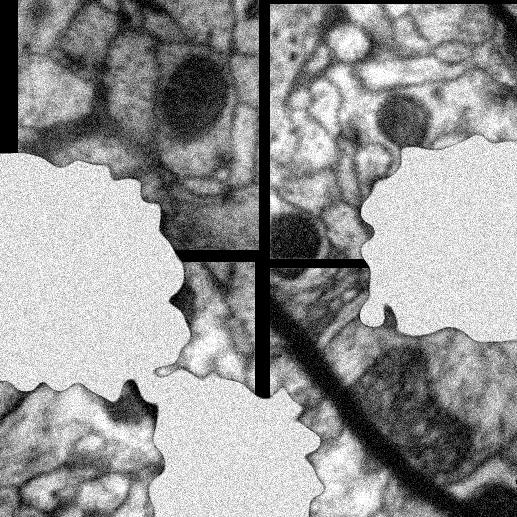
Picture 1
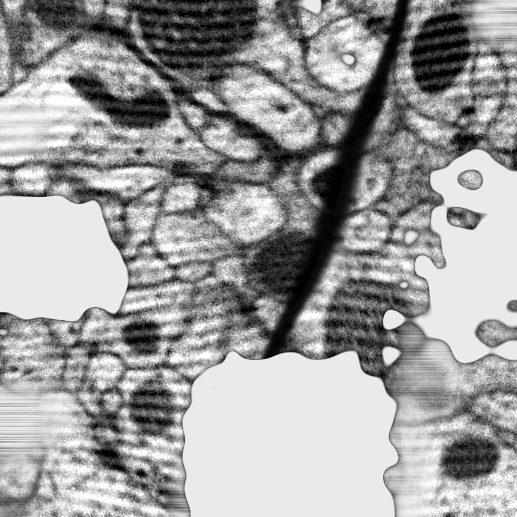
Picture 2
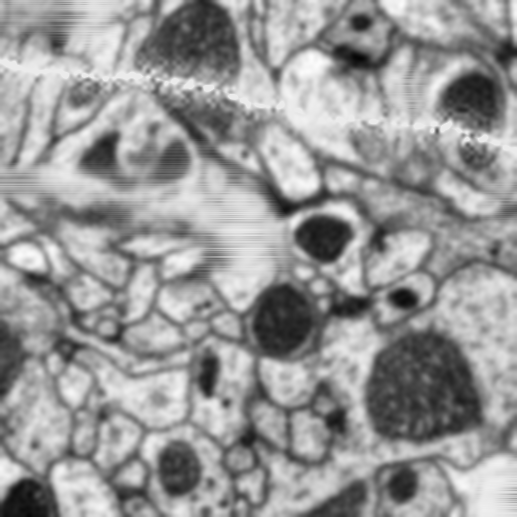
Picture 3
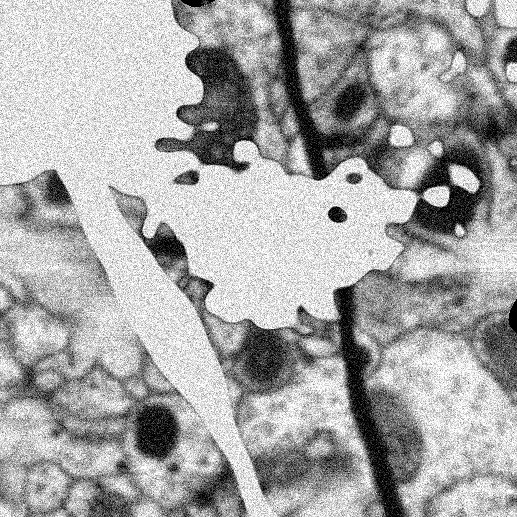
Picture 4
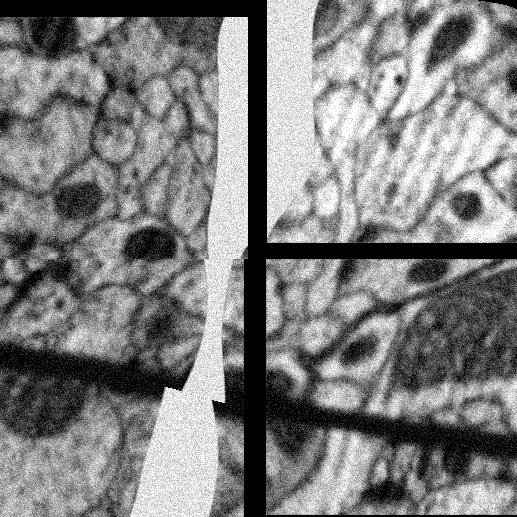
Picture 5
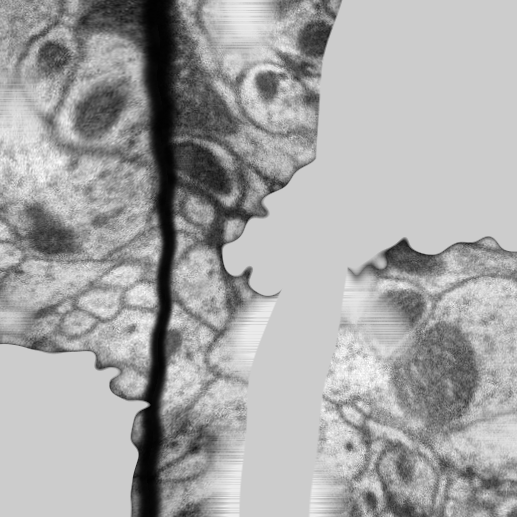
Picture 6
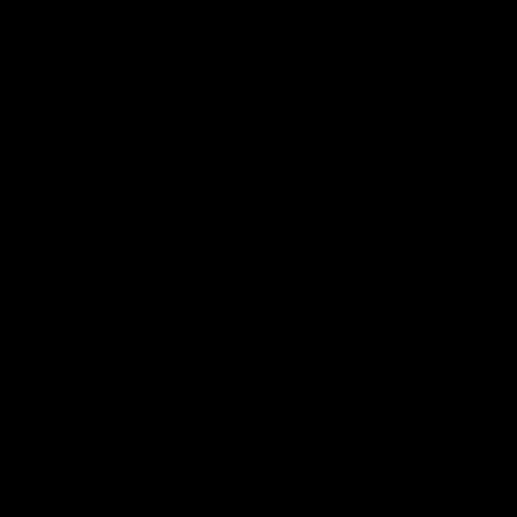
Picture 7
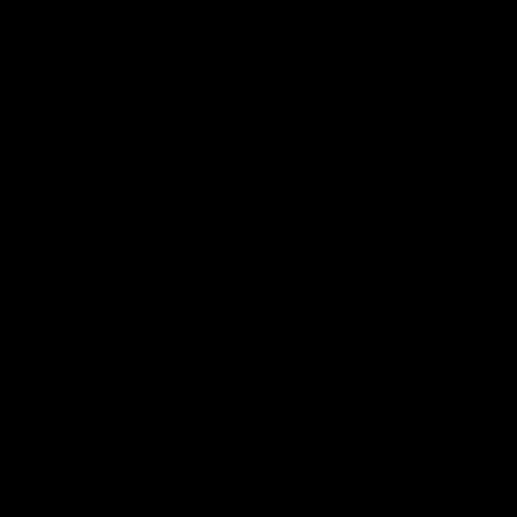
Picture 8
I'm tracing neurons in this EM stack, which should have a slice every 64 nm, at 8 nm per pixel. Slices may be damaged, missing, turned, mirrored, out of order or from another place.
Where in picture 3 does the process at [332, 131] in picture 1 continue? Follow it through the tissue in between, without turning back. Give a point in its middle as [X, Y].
[74, 385]

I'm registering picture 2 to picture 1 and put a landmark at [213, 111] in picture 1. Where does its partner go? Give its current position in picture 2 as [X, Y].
[459, 56]

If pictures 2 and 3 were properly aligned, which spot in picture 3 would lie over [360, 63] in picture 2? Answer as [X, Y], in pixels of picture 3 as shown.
[337, 99]

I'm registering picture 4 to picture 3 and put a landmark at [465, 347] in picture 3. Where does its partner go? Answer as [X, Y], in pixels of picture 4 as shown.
[412, 415]

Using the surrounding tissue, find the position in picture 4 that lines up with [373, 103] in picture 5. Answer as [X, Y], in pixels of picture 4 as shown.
[0, 303]

